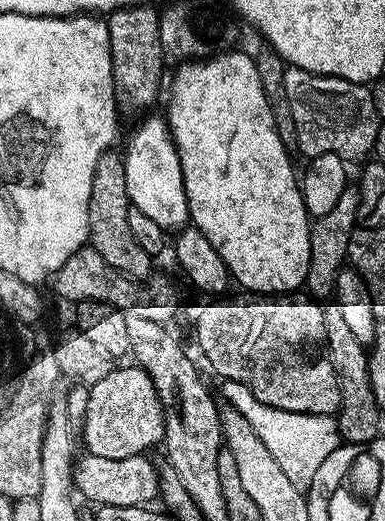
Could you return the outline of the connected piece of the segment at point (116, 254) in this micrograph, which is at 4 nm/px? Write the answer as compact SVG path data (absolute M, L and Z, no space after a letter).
M106 152L99 156L99 164L95 164L95 176L91 180L91 200L89 201L89 241L88 245L91 245L95 248L95 252L99 252L99 256L103 256L103 260L107 260L107 264L111 264L111 268L115 268L119 272L123 272L129 278L134 280L144 280L150 277L151 271L154 269L152 268L153 264L155 264L154 259L149 257L147 252L143 251L142 248L139 246L137 240L135 240L135 236L132 235L131 227L127 224L127 214L130 208L130 200L129 200L129 193L127 192L127 176L125 175L125 160L124 157L120 153L113 154L114 152Z

